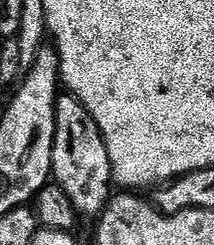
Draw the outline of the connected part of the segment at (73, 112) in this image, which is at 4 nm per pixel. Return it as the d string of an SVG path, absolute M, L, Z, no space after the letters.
M69 94L58 97L56 106L56 142L52 150L52 173L53 183L68 194L72 206L79 217L97 218L101 216L106 204L112 195L112 173L110 170L110 159L108 158L108 146L102 137L102 131L96 126L92 114L80 103L80 101Z

